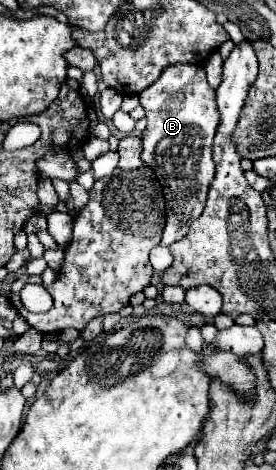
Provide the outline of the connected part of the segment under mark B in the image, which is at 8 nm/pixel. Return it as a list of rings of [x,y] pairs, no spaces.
[[[177,64],[167,66],[157,82],[139,92],[139,100],[147,116],[141,160],[153,168],[163,186],[167,224],[161,246],[167,246],[167,230],[189,230],[189,224],[201,216],[207,188],[215,176],[215,164],[211,158],[213,136],[219,124],[215,90],[207,84],[203,66]]]

